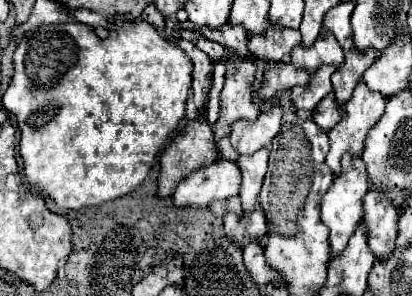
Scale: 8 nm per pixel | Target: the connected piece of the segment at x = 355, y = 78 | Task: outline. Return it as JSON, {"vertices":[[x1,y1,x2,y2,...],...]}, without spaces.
{"vertices":[[354,47,350,51,344,51,344,63,331,77,334,93,336,93,336,99,340,105,344,105,350,99,350,95,352,95,354,87,360,83,364,71,370,67,370,63,376,61,378,55,380,55,378,51,366,51,366,55,358,55,358,51,354,51]]}

